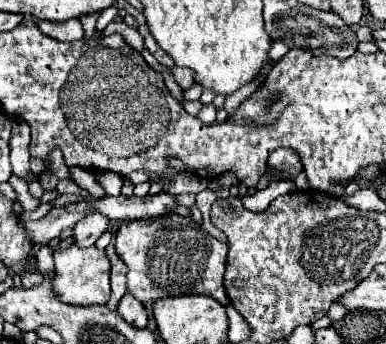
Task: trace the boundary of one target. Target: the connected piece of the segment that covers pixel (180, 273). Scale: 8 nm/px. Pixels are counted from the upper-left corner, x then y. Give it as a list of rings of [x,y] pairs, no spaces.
[[[168,213],[148,221],[124,221],[116,231],[116,253],[128,267],[128,293],[142,303],[176,295],[210,295],[222,305],[230,305],[222,283],[228,247],[194,223],[192,217]]]

